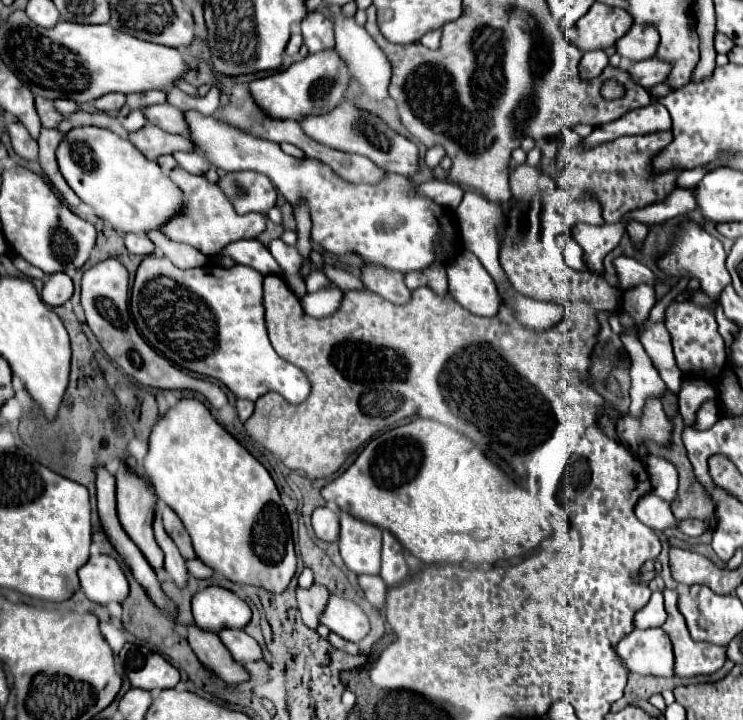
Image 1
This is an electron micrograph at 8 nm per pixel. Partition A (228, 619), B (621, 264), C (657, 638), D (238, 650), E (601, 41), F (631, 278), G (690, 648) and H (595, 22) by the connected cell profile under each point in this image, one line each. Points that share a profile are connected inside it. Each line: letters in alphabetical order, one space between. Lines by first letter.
A
B F
C
D
E H
G

